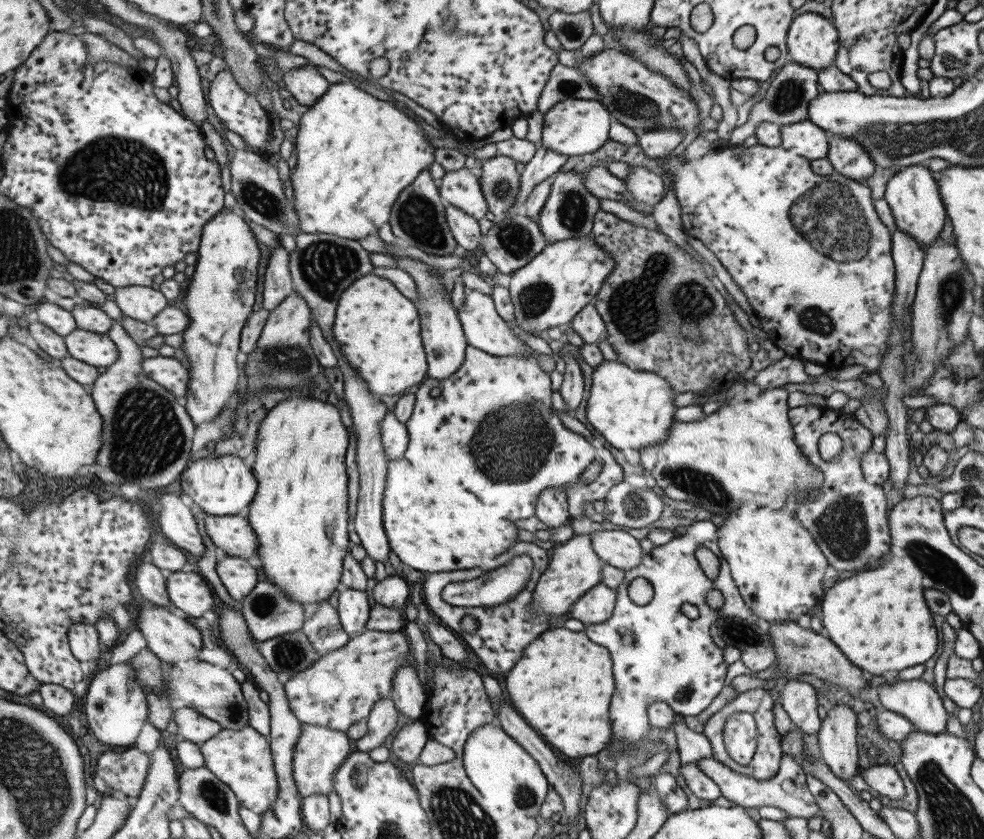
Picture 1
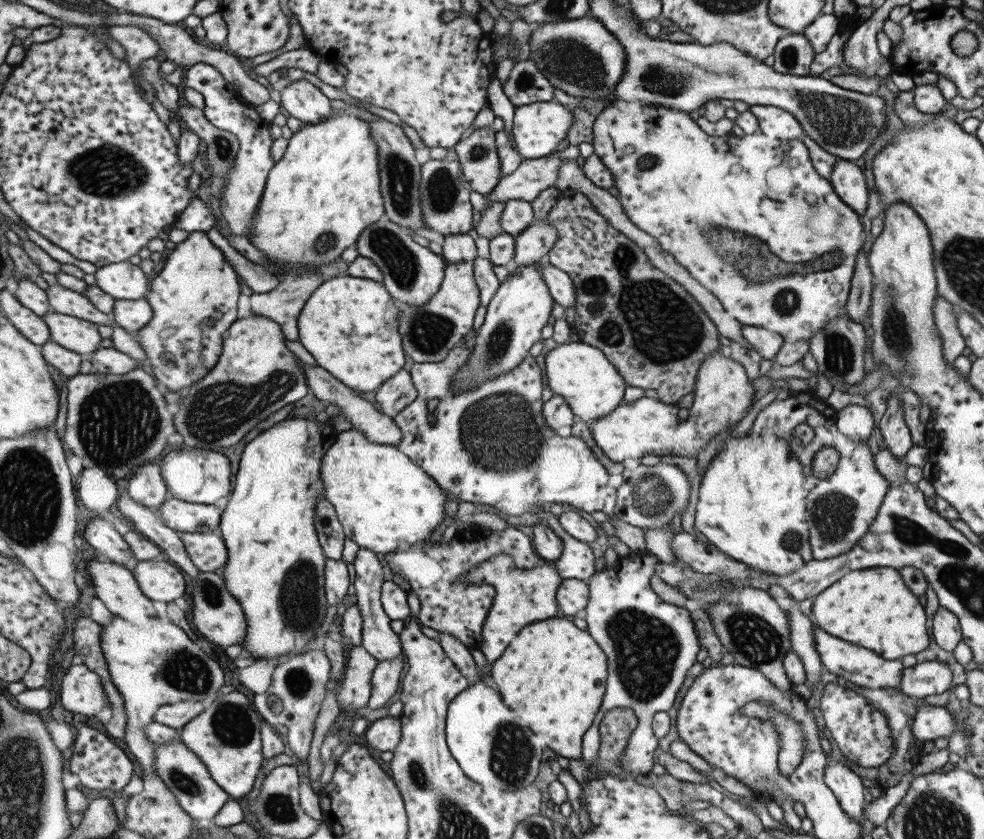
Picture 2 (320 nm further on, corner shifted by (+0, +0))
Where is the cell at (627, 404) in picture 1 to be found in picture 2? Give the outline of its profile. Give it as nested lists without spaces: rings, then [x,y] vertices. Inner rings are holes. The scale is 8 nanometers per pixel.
[[[581,341],[556,344],[545,354],[543,366],[547,388],[553,395],[559,395],[573,416],[579,417],[588,426],[597,418],[609,416],[609,412],[624,403],[623,389],[626,384],[598,348]]]

